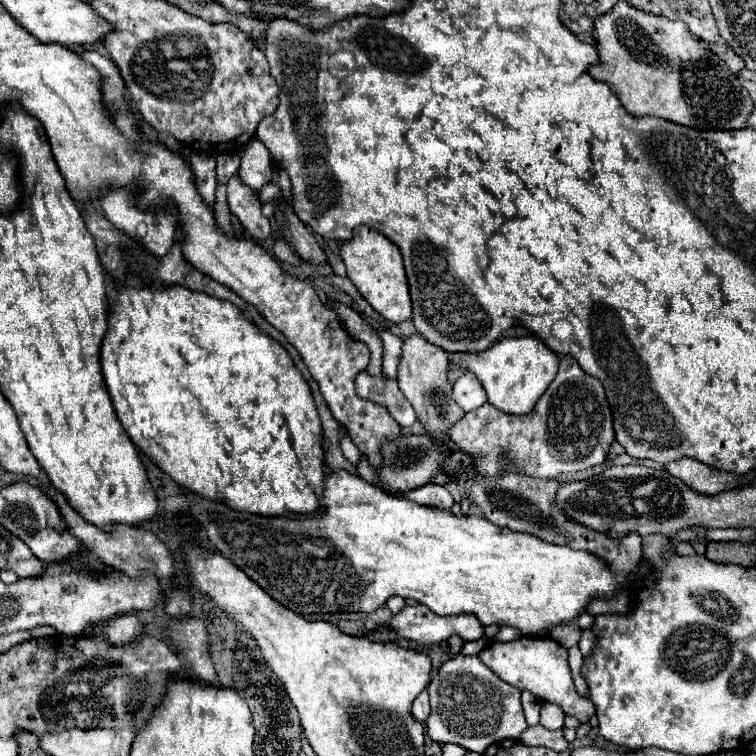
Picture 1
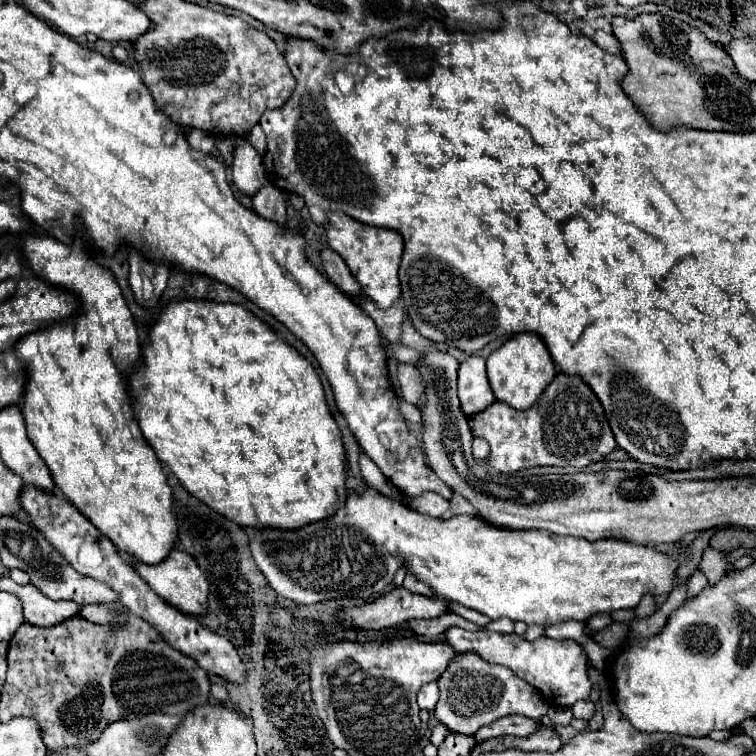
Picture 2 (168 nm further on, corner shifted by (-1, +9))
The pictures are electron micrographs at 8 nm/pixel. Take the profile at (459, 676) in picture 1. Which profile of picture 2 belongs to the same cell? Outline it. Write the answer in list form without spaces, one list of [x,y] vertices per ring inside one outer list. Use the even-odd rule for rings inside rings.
[[[474,651],[460,653],[456,661],[450,661],[448,669],[438,679],[438,687],[440,699],[434,707],[434,715],[450,731],[462,735],[476,735],[480,727],[506,715],[524,715],[538,721],[550,707],[540,691],[516,677],[508,667],[488,663],[480,659],[480,655],[474,655]]]

